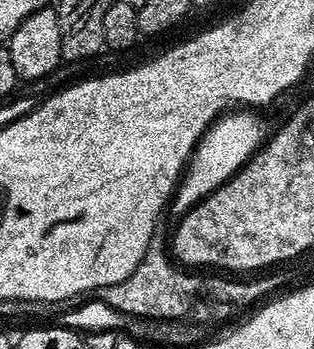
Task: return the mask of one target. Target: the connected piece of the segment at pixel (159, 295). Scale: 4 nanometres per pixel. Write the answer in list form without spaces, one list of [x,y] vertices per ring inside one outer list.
[[[153,242],[147,248],[145,256],[138,263],[137,269],[133,270],[129,278],[122,279],[113,286],[99,288],[96,297],[105,301],[109,306],[127,312],[127,314],[140,315],[157,319],[183,318],[196,302],[199,294],[203,292],[206,300],[213,306],[243,306],[259,298],[264,299],[272,295],[286,278],[281,272],[267,272],[249,282],[243,282],[241,278],[227,280],[219,278],[217,274],[211,274],[207,281],[199,278],[189,278],[166,256],[159,242]]]

